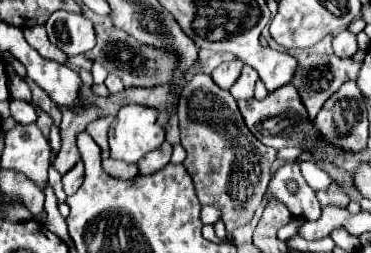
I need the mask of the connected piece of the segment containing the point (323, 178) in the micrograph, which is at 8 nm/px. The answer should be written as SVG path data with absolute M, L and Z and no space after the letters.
M302 162L300 164L301 173L305 181L315 191L328 189L331 179L328 174L314 163Z

